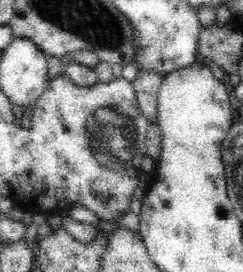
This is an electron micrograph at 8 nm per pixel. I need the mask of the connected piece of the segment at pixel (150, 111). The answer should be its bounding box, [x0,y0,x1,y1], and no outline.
[132,70,164,124]

